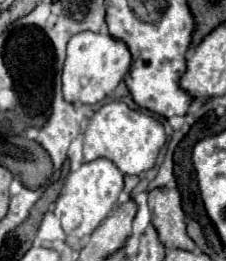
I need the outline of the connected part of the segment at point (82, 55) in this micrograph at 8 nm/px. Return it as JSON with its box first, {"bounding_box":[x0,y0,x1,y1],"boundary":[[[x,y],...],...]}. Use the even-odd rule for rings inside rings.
{"bounding_box":[62,33,130,105],"boundary":[[[78,33],[68,41],[68,57],[62,73],[62,91],[68,103],[96,105],[106,99],[130,69],[130,51],[120,41],[102,33]]]}

